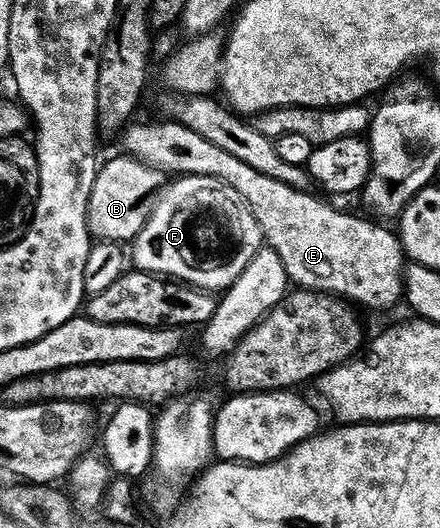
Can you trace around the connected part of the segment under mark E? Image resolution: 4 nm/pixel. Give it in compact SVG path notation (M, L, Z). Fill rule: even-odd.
M162 121L151 122L148 126L128 125L126 157L143 162L166 176L215 178L235 189L242 205L251 209L250 217L260 226L264 243L281 256L287 277L296 287L338 296L348 303L360 302L371 310L391 310L404 301L405 255L394 229L386 230L383 227L386 225L378 221L334 210L329 203L322 202L327 200L314 198L314 193L289 188L257 172L257 168L249 168L244 161L237 160L179 122Z

